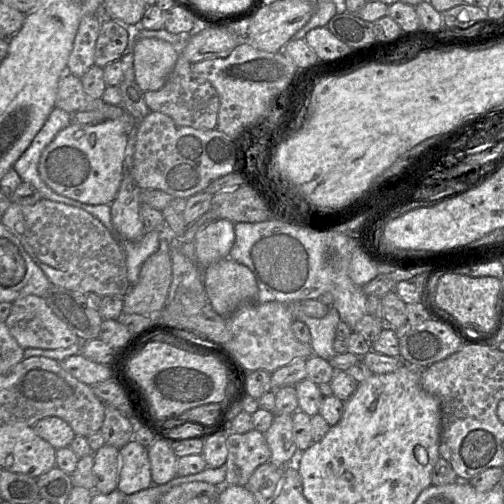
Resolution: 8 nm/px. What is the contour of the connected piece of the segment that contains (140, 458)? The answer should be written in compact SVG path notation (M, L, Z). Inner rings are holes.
M132 439L119 451L120 469L117 489L124 496L130 496L149 488L153 483L147 448Z

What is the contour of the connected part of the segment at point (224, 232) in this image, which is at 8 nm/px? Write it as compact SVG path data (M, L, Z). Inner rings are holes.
M217 219L207 224L197 232L194 239L197 264L203 269L228 257L234 242L234 223L230 220Z

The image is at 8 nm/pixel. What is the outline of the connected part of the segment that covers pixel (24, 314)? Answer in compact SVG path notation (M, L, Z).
M27 295L12 303L10 314L5 324L17 343L23 348L64 349L75 343L79 338L60 320L47 306L45 300L36 295Z

